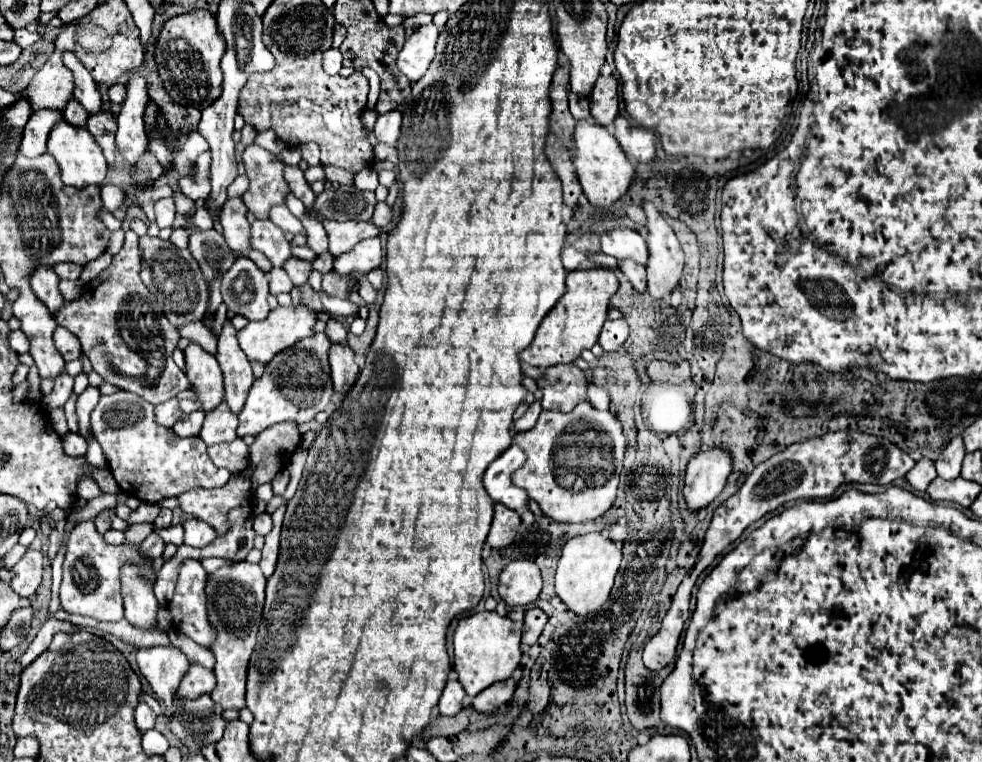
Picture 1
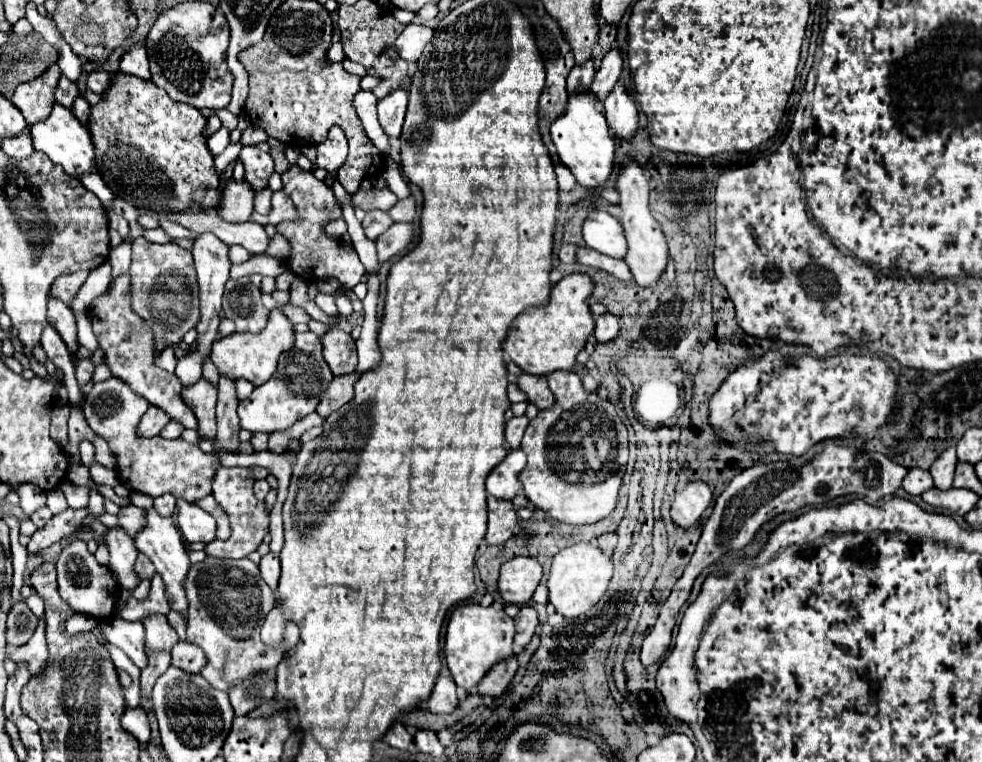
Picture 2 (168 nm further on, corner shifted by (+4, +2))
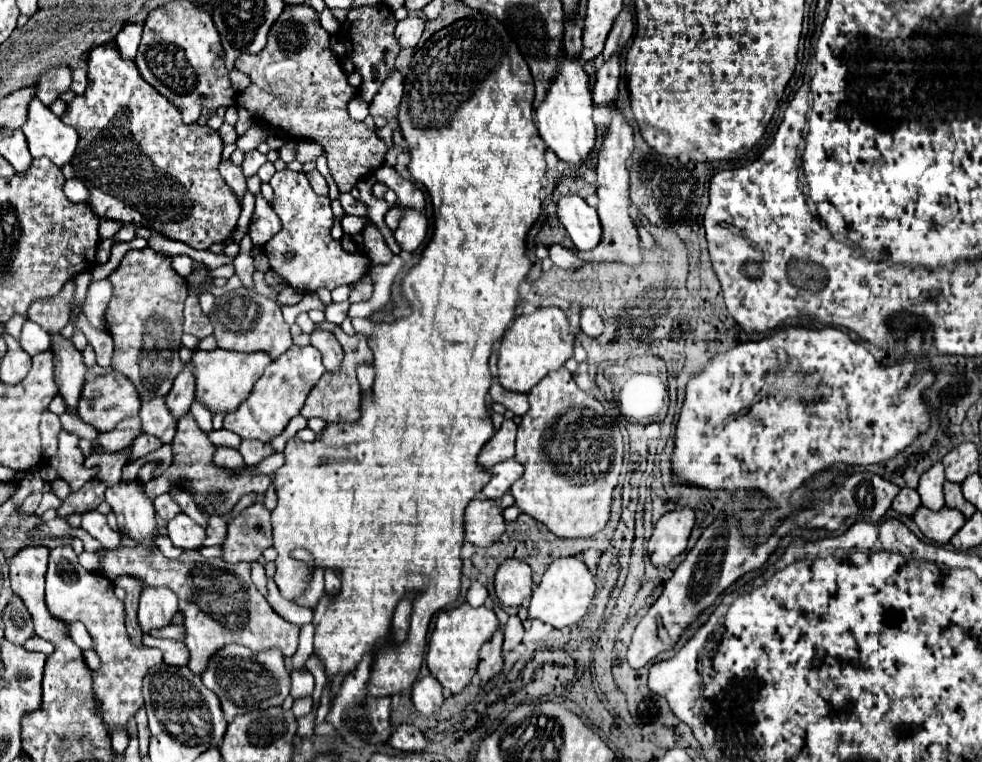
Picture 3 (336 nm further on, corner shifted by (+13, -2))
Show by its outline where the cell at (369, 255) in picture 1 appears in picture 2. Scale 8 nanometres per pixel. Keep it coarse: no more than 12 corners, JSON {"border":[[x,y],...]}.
{"border":[[394,223],[374,241],[380,263],[402,255],[414,233]]}

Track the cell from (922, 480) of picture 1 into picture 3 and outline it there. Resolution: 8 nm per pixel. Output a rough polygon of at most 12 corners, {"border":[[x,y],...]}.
{"border":[[901,489],[891,505],[893,511],[909,517],[921,507],[915,489]]}

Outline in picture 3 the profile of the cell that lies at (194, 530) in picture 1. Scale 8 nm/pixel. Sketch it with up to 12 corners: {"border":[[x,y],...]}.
{"border":[[185,513],[169,521],[179,549],[197,549],[205,529]]}

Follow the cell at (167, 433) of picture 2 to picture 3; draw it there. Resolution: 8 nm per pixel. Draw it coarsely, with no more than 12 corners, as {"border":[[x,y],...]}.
{"border":[[139,435],[131,461],[157,451],[163,443],[153,435]]}

